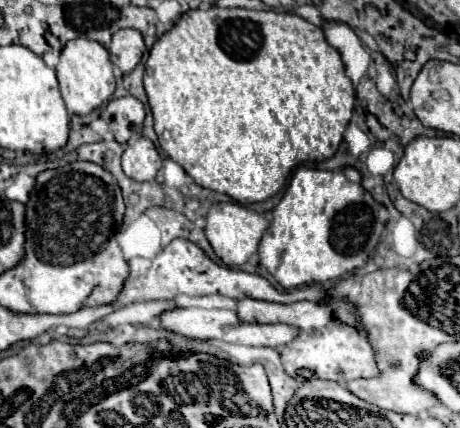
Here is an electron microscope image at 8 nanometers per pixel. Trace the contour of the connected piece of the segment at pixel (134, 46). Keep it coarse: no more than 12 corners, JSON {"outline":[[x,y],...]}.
{"outline":[[132,28],[112,36],[110,60],[132,72],[147,48]]}

